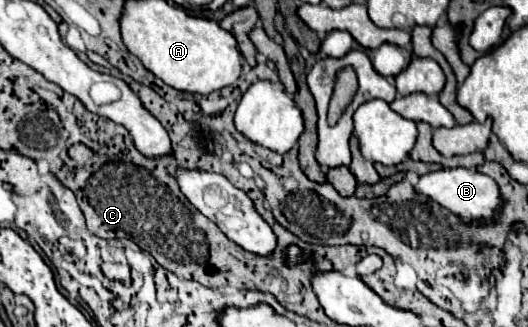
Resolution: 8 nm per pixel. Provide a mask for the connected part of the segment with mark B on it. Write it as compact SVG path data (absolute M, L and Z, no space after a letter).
M443 168L443 170L437 170L437 172L429 172L429 174L421 176L415 190L433 198L433 200L437 200L441 206L453 210L455 214L463 216L465 222L475 222L475 220L481 220L481 218L493 220L495 212L501 206L497 182L493 182L493 178L489 178L489 176L485 176L477 170L467 170L467 168Z

